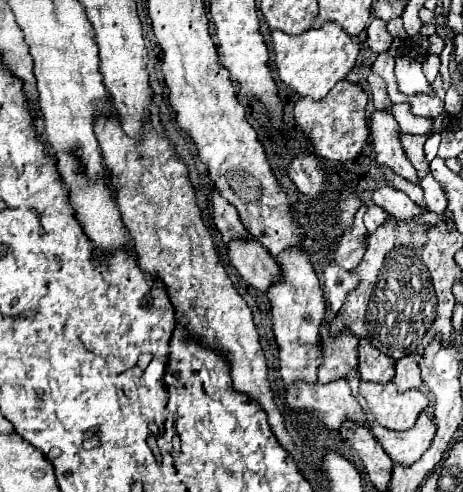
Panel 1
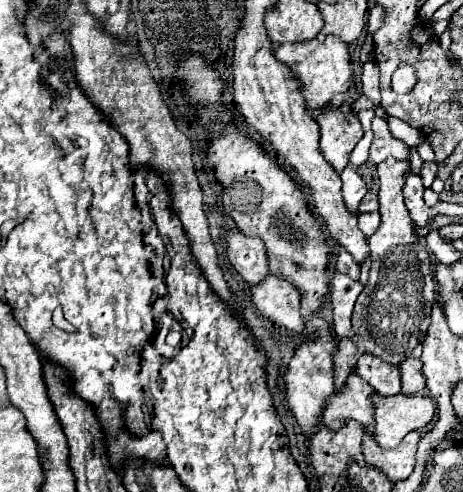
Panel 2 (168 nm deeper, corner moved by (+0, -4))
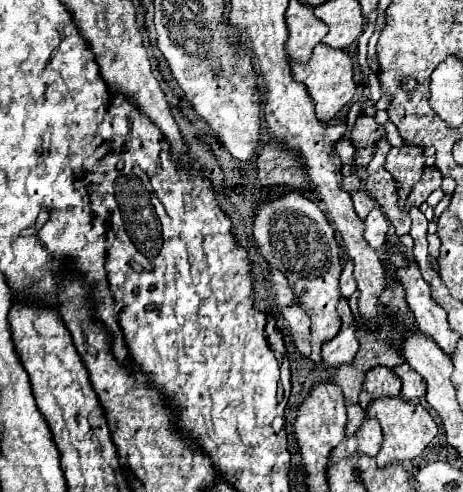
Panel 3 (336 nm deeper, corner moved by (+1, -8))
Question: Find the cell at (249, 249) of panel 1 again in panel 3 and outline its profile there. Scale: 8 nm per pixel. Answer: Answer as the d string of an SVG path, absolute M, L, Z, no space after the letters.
M291 304L291 306L281 308L281 314L289 324L289 330L291 330L291 336L293 336L293 342L295 342L297 350L303 356L309 356L311 346L309 346L309 318L307 318L307 312L303 312L303 308L299 308L297 304Z

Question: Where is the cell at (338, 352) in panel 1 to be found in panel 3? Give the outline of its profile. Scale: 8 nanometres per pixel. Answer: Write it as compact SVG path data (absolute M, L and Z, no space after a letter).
M365 412L359 430L353 436L345 436L345 440L333 450L333 460L341 460L351 452L375 456L381 448L381 440L383 440L383 434L381 434L379 420L369 418L369 414Z

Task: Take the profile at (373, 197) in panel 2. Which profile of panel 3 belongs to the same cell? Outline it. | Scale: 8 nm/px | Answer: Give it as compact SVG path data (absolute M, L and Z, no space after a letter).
M357 190L351 194L353 204L355 204L355 212L359 218L365 218L373 208L375 208L375 200L365 192L365 190Z

